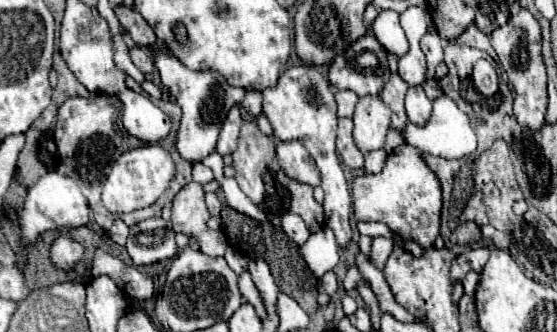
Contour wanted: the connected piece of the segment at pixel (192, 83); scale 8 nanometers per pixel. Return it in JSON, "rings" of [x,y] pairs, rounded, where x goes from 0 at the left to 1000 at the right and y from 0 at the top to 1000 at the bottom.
{"rings":[[[284,145],[273,157],[280,205],[291,229],[291,253],[305,271],[305,283],[316,295],[316,313],[327,325],[327,355],[323,355],[323,392],[316,404],[316,452],[323,470],[338,488],[359,488],[373,464],[384,458],[388,422],[399,386],[399,367],[406,361],[406,343],[417,319],[431,313],[442,271],[438,265],[420,265],[413,259],[391,217],[348,217],[334,205],[327,187],[320,187],[316,169],[305,157]]]}

